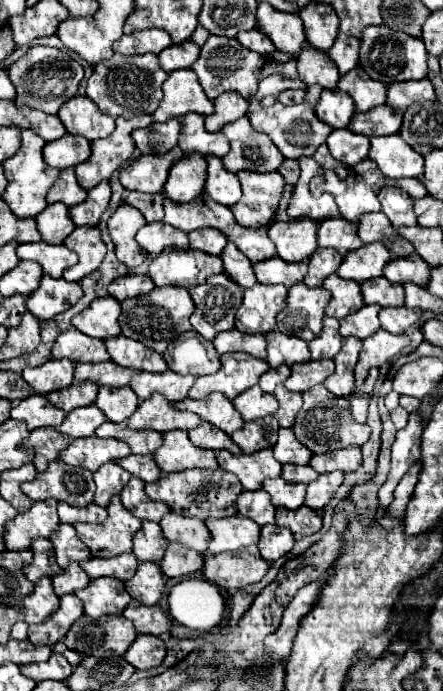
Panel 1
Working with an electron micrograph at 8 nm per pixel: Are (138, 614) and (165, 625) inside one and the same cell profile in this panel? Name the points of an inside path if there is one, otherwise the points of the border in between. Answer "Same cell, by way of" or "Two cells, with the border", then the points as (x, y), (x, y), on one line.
Same cell, by way of (157, 625)

